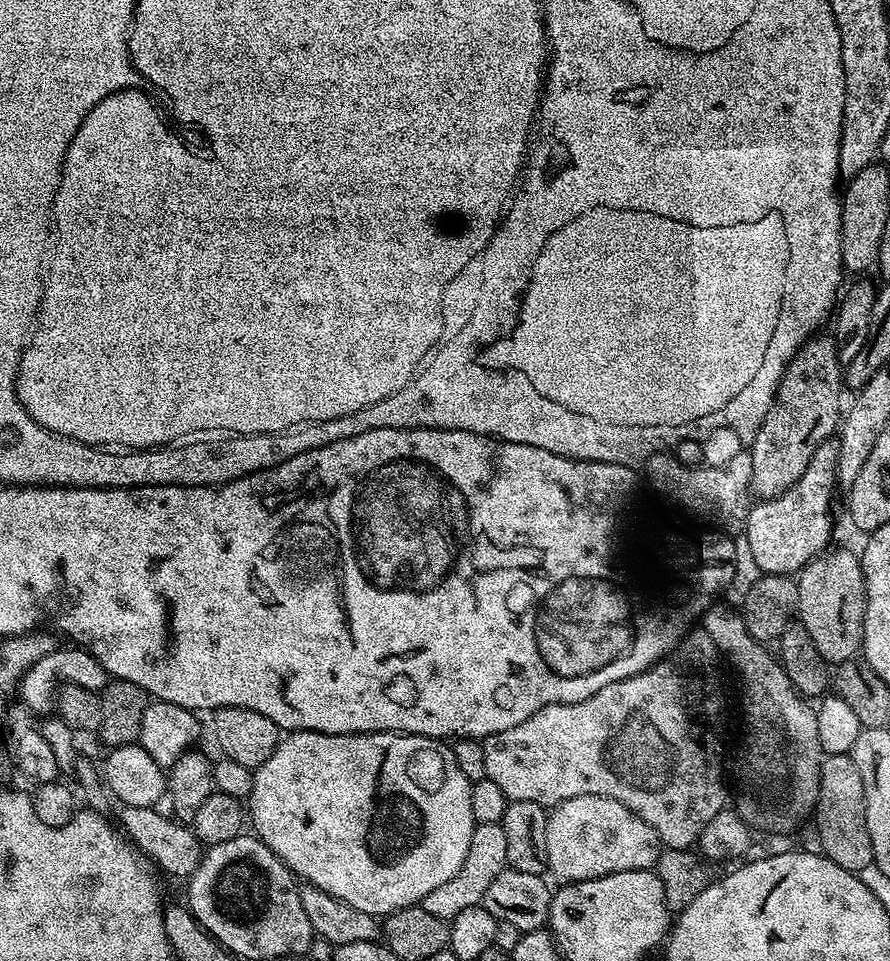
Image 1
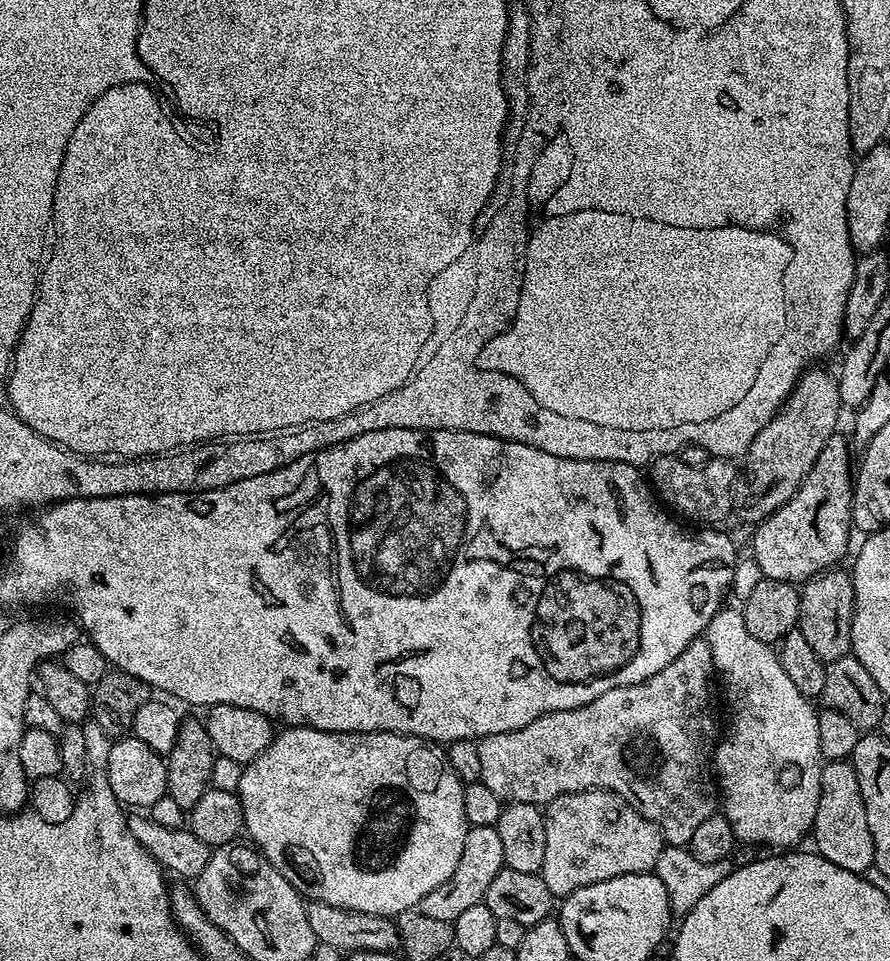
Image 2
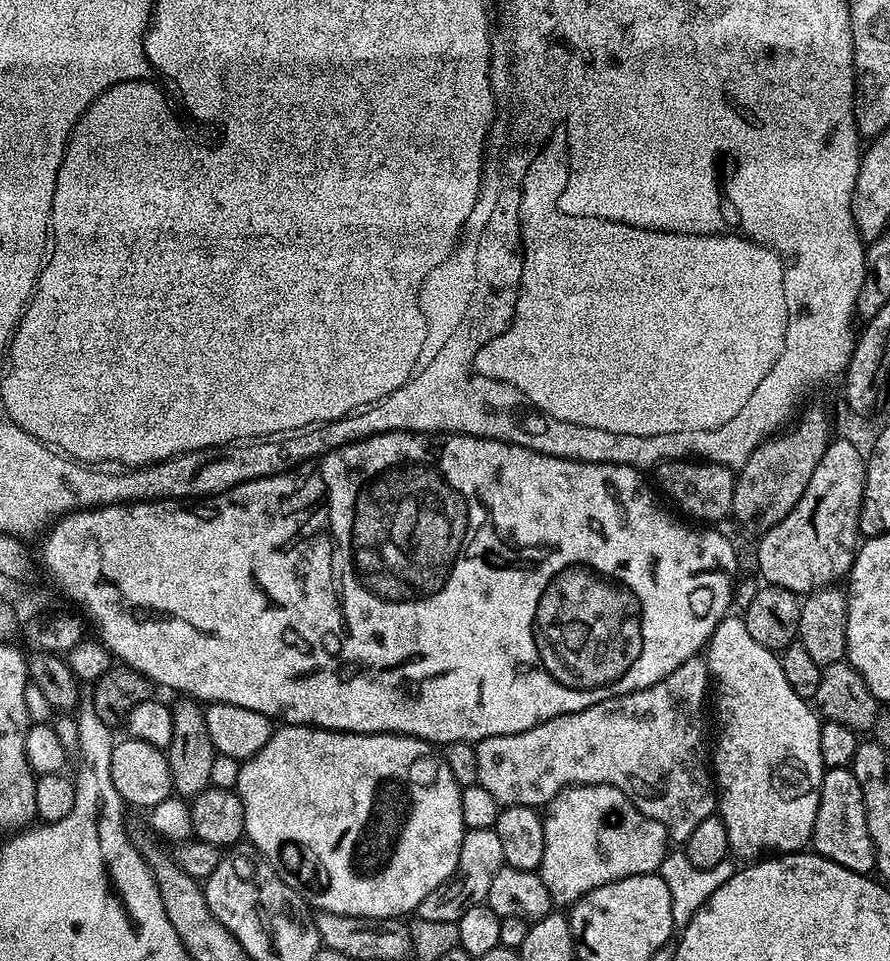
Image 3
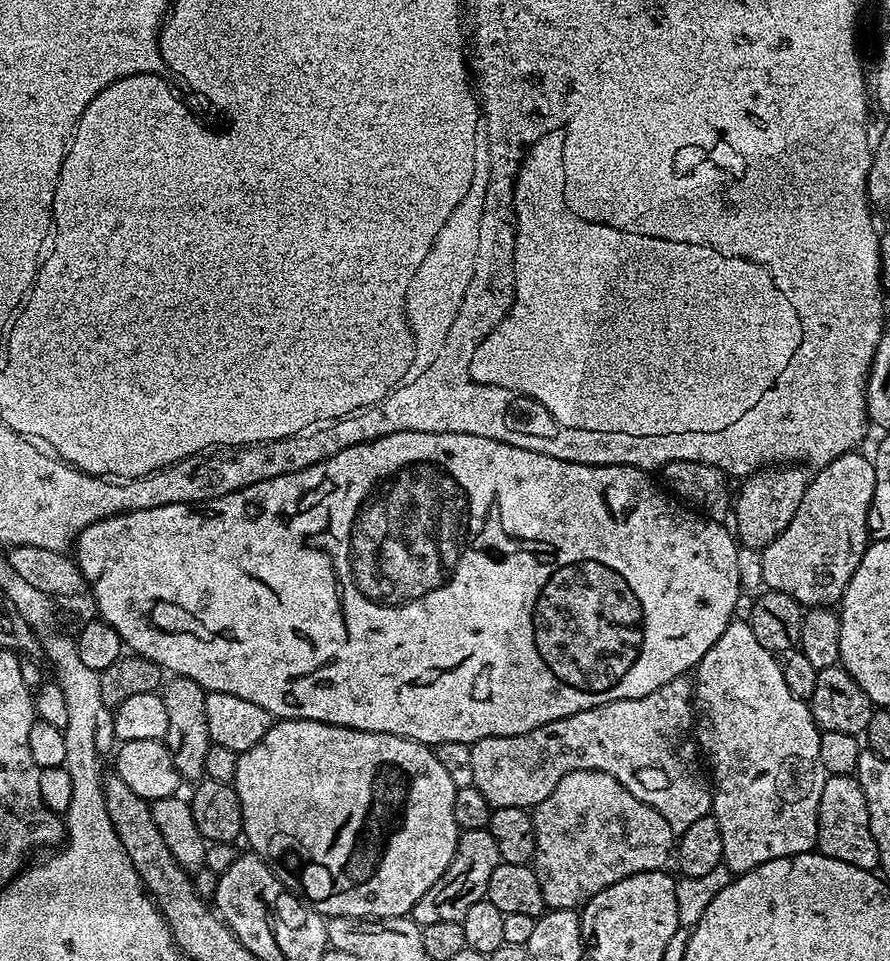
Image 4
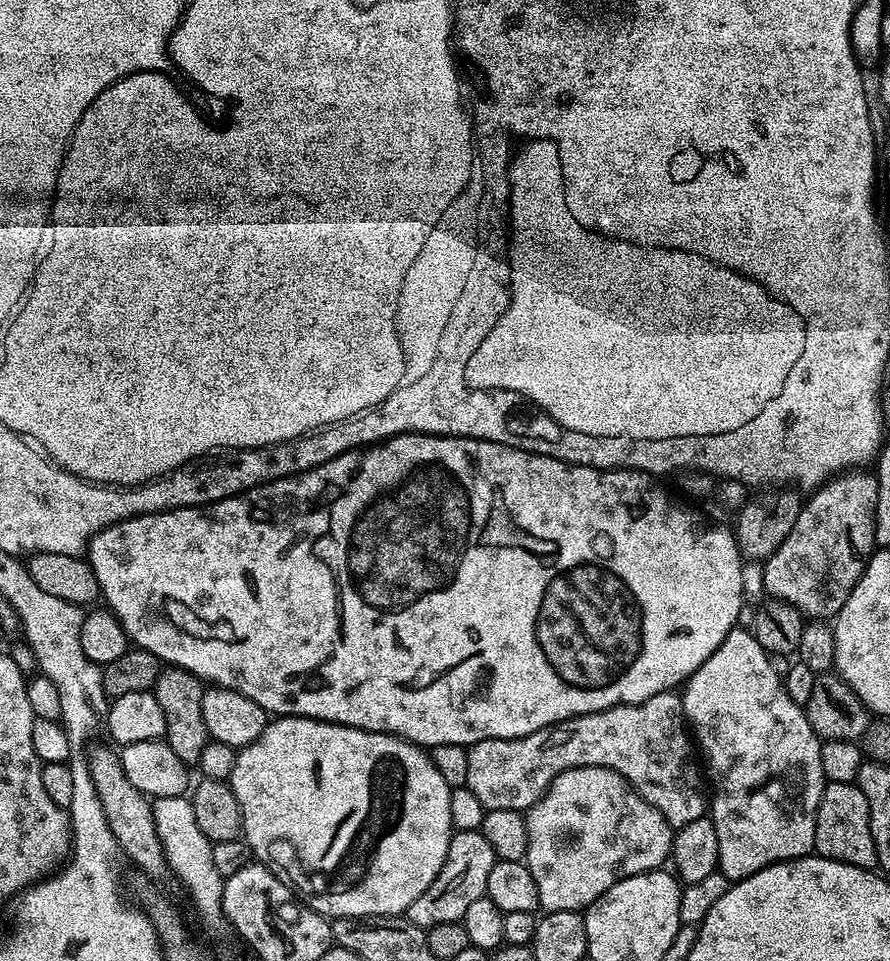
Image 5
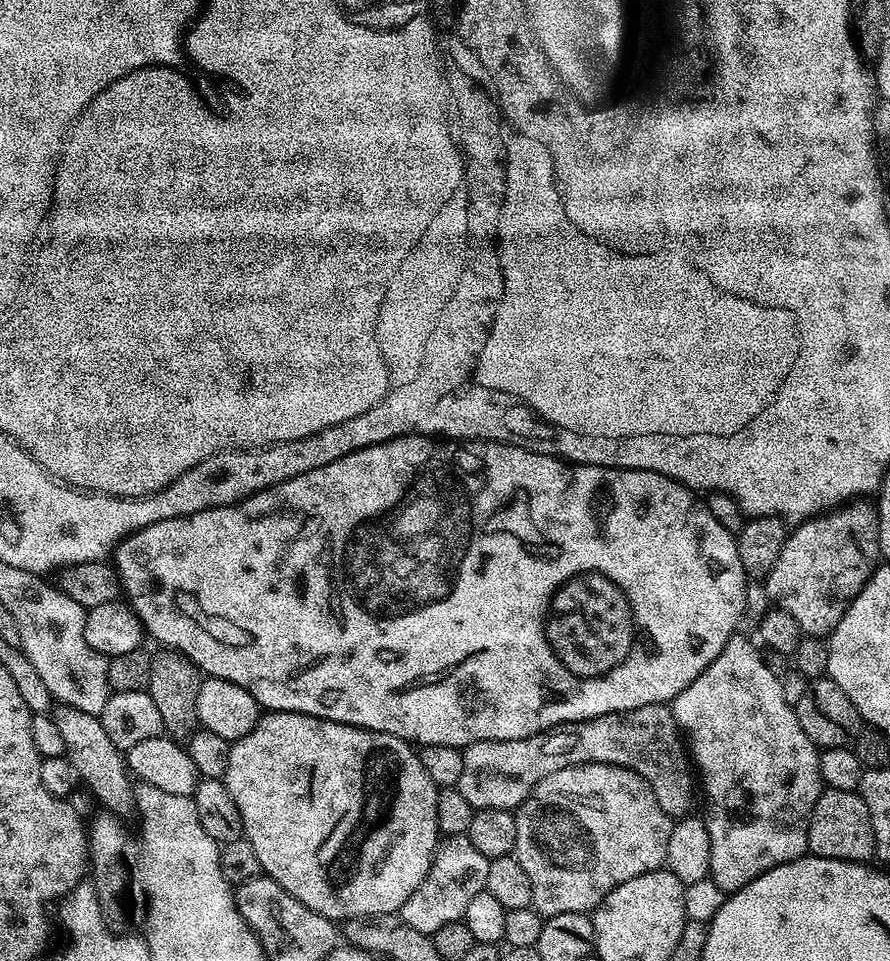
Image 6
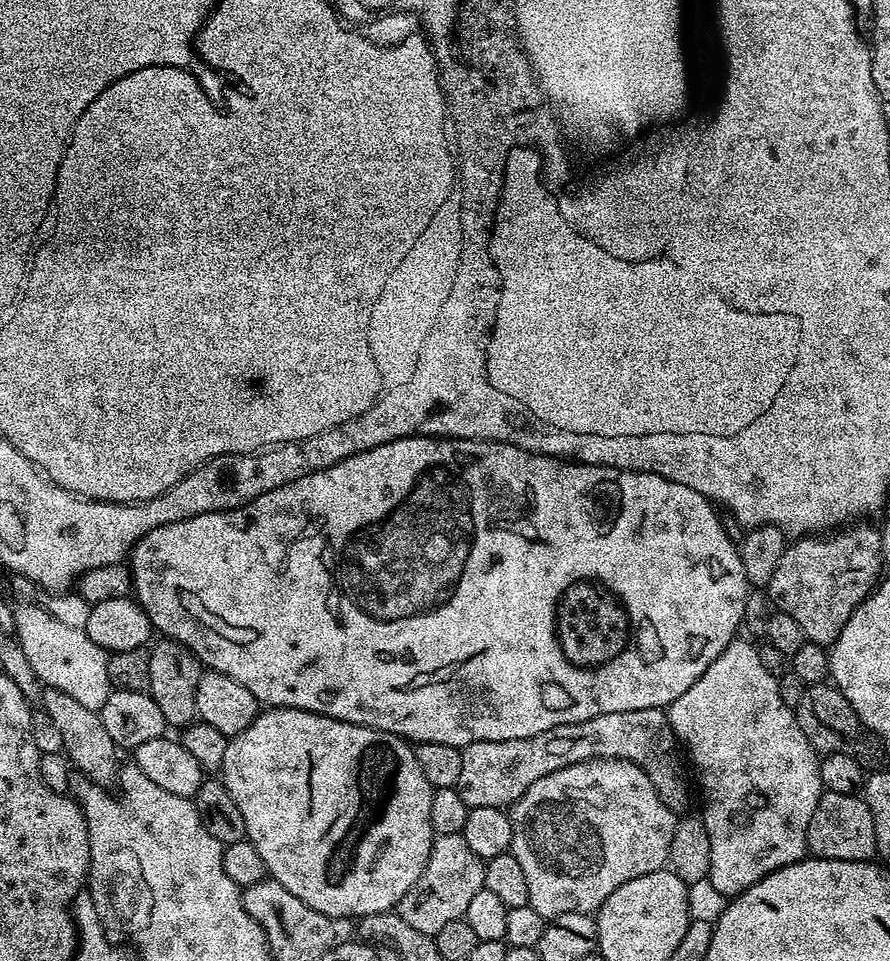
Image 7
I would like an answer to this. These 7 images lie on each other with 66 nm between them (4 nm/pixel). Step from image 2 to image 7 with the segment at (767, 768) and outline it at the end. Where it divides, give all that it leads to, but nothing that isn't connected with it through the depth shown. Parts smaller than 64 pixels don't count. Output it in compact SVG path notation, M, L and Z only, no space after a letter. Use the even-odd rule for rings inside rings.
M737 638L732 640L726 646L726 650L722 650L722 654L718 654L718 658L714 658L714 662L710 662L710 666L704 671L702 678L698 678L698 682L694 682L694 686L690 686L690 690L686 690L686 694L682 694L682 698L669 704L666 709L672 732L683 747L684 744L688 747L689 757L687 756L687 759L690 764L690 759L692 759L692 764L696 767L696 776L700 779L700 788L704 791L702 819L706 826L706 834L710 834L710 870L707 879L713 884L714 889L720 891L727 898L739 896L741 892L754 886L754 882L766 878L774 870L805 859L808 852L810 818L814 818L814 806L818 806L820 794L825 791L824 783L820 781L818 753L810 746L810 742L806 742L806 738L796 721L795 711L782 702L782 697L779 694L780 681L775 675L772 677L771 670L764 665L764 660L760 657L760 652L755 646L757 645L751 639Z

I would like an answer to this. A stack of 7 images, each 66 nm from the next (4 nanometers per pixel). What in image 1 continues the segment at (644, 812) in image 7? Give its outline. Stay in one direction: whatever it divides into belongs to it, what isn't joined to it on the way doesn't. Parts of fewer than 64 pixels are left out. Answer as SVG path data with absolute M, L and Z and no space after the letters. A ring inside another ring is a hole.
M582 794L578 798L563 800L548 813L547 871L553 872L561 885L577 884L619 872L655 869L661 851L656 831L614 798Z

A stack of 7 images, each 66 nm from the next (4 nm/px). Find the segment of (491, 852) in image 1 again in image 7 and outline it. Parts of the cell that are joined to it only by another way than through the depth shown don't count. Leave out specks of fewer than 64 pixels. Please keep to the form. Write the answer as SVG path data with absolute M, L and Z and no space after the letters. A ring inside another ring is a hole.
M446 834L436 836L432 842L430 858L414 886L406 890L398 905L398 915L406 926L414 926L414 930L422 930L422 934L435 938L438 930L449 922L463 920L466 906L484 888L485 861L479 860L466 846L463 834Z

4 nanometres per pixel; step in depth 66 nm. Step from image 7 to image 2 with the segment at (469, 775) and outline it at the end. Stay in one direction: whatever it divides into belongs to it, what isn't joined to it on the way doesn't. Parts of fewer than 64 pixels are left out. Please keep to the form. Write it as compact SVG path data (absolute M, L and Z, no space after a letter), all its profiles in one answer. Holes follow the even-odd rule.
M701 638L695 640L678 658L674 658L674 662L666 666L666 670L646 678L641 684L611 688L606 690L606 694L594 698L594 702L586 702L586 706L578 706L574 710L547 712L545 716L540 716L518 730L482 736L478 741L478 759L482 766L480 783L490 786L490 790L494 790L494 794L498 794L502 802L537 806L547 806L551 800L564 792L585 792L591 788L602 788L618 794L623 800L630 802L630 806L638 809L647 820L659 824L660 831L664 834L665 845L687 846L690 838L694 838L694 830L698 830L698 826L706 822L706 818L715 816L718 812L718 784L714 779L714 745L717 743L718 735L716 736L716 720L712 717L712 692L708 689L712 684L712 676L714 677L712 651L707 639Z

